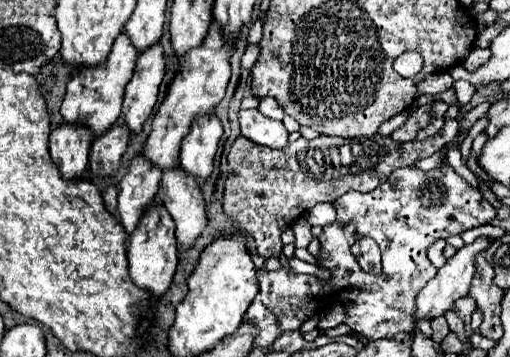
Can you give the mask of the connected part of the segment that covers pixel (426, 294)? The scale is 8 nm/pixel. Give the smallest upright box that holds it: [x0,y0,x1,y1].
[415,236,493,322]

